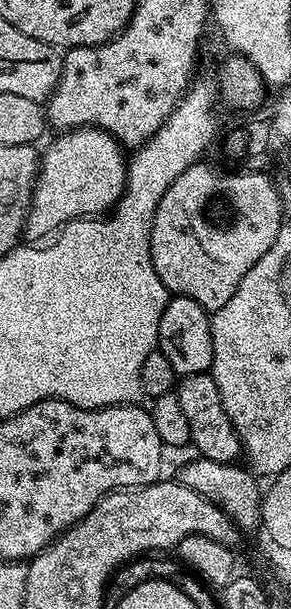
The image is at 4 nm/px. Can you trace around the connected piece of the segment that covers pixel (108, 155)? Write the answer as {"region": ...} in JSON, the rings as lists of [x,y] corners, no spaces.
{"region":[[[82,126],[79,130],[70,130],[56,135],[57,139],[50,144],[39,158],[39,173],[36,186],[31,195],[27,230],[31,235],[45,230],[49,221],[54,218],[57,224],[64,224],[70,220],[101,216],[112,211],[125,191],[125,172],[127,158],[123,153],[121,143],[111,137],[105,130],[98,130],[95,126]]]}

